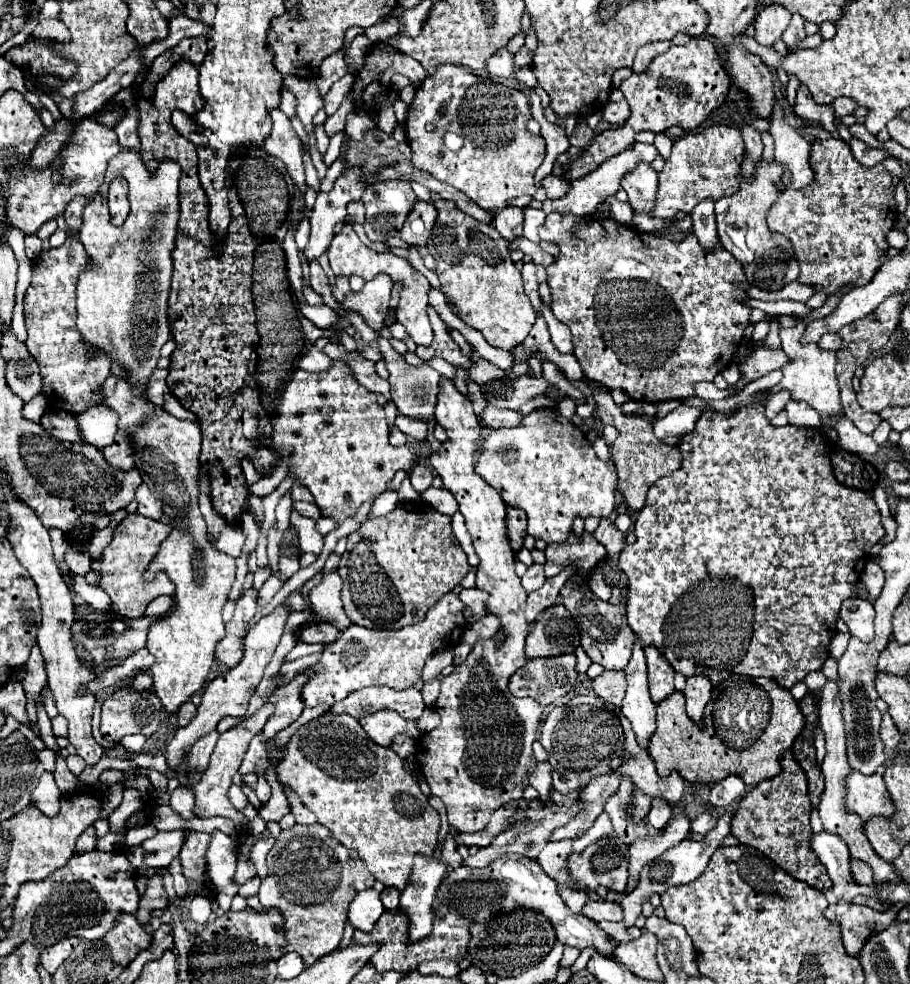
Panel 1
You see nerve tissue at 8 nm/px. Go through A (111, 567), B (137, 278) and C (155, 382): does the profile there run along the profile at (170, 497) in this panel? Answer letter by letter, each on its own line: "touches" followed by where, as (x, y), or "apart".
A: touches (162, 572)
B: touches (132, 389)
C: touches (152, 402)

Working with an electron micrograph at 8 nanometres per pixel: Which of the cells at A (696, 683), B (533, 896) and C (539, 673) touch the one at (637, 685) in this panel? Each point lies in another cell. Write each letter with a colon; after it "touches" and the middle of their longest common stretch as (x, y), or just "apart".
A: apart
B: apart
C: apart

